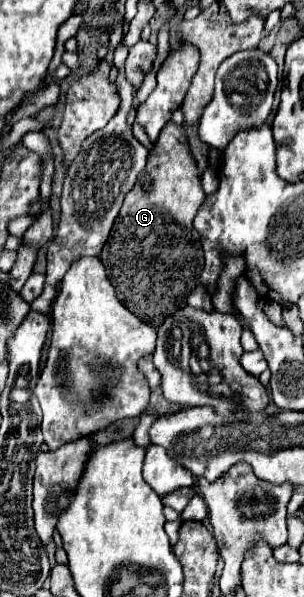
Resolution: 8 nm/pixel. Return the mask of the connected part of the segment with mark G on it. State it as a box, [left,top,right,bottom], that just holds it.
[101,122,205,328]

